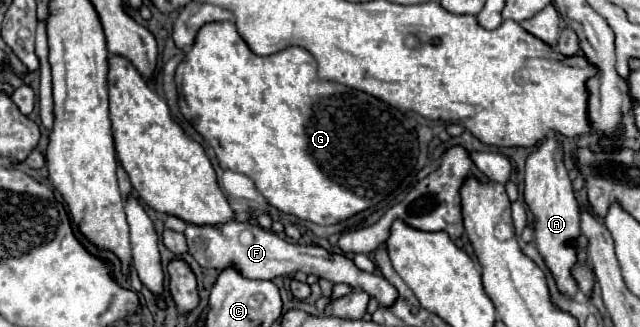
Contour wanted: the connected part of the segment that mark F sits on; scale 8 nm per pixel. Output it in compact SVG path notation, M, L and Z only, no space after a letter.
M227 221L221 225L187 225L185 237L189 253L201 267L225 269L229 265L235 265L247 279L275 279L295 271L303 271L307 275L317 275L319 279L327 279L331 283L345 283L353 289L363 289L365 293L375 297L383 309L395 305L395 297L399 295L397 289L383 275L361 271L345 253L333 253L313 245L287 243L277 233L261 229L259 225L239 221Z

